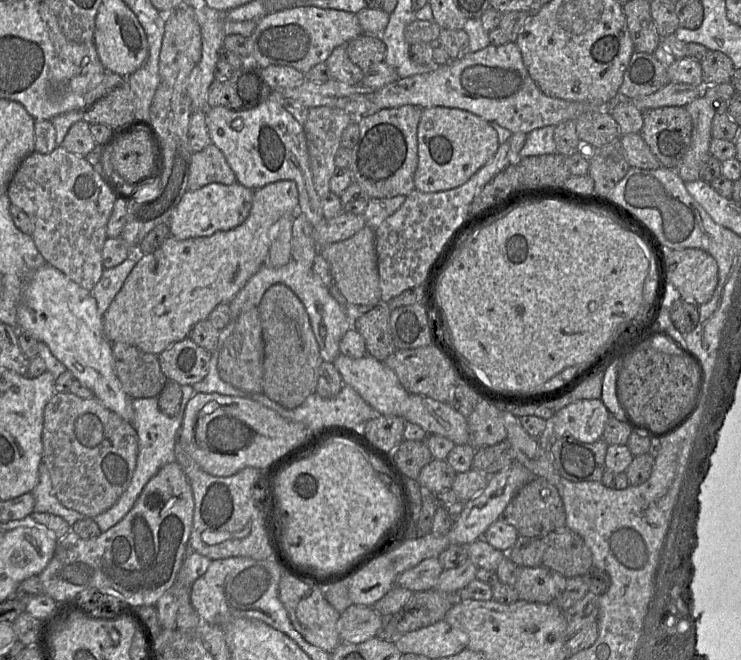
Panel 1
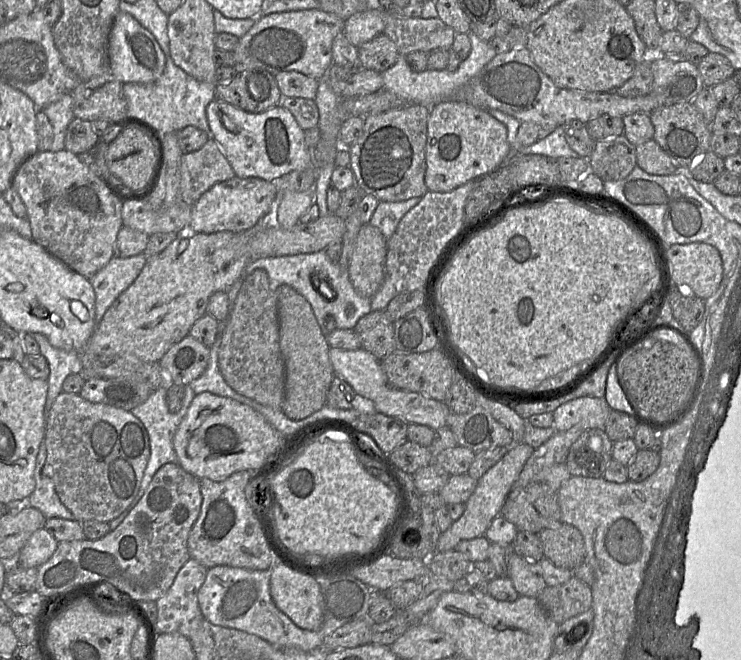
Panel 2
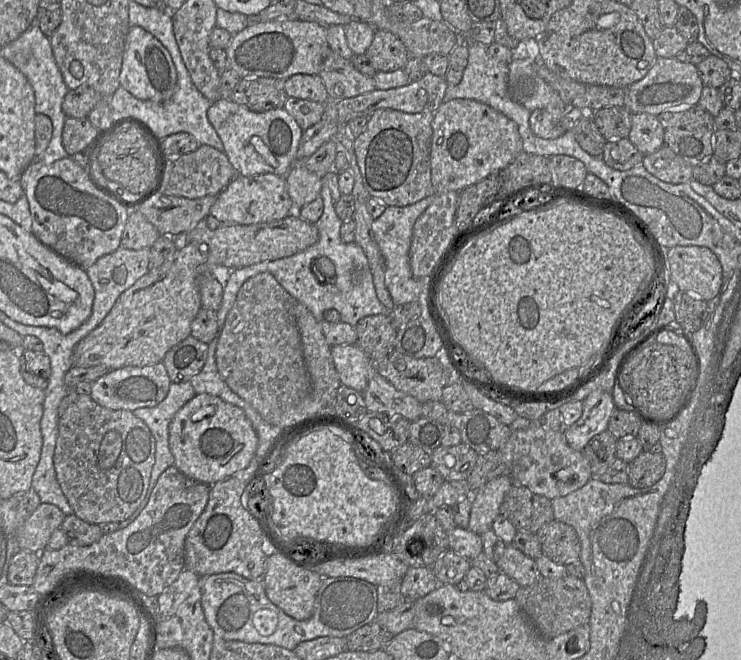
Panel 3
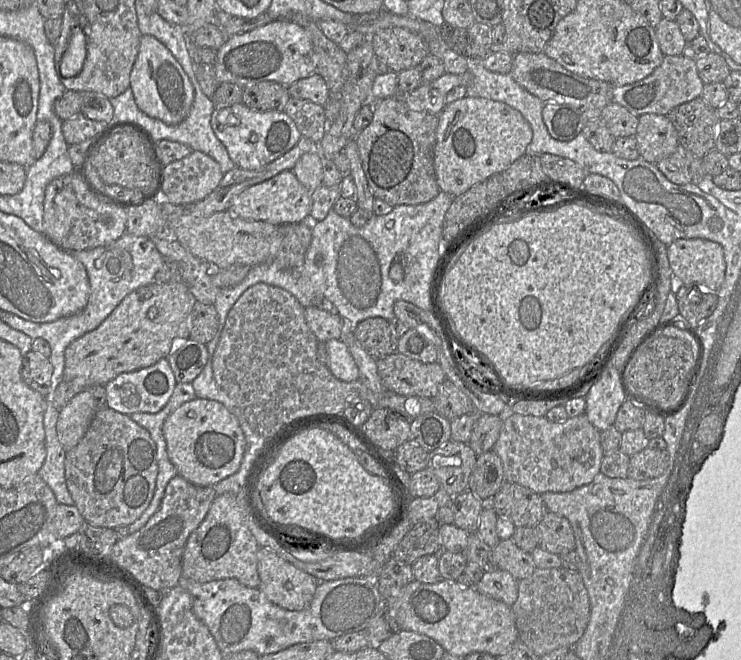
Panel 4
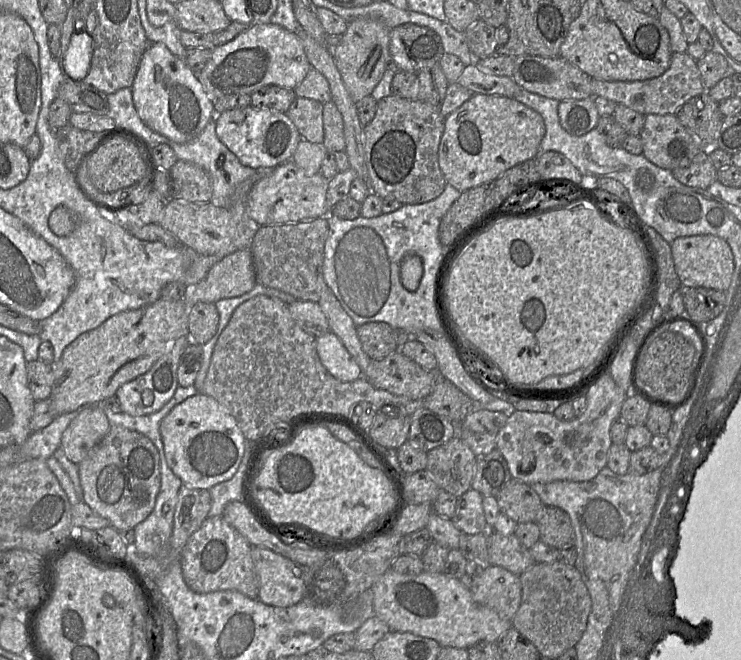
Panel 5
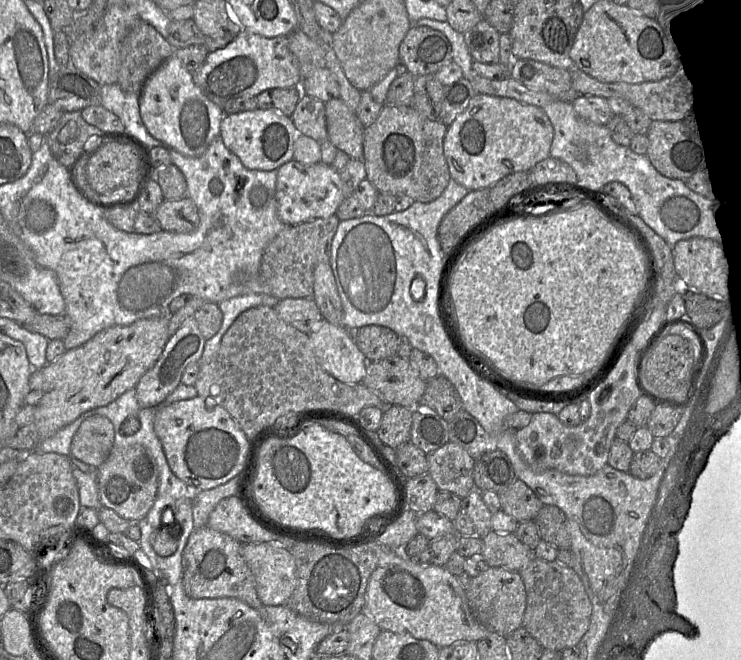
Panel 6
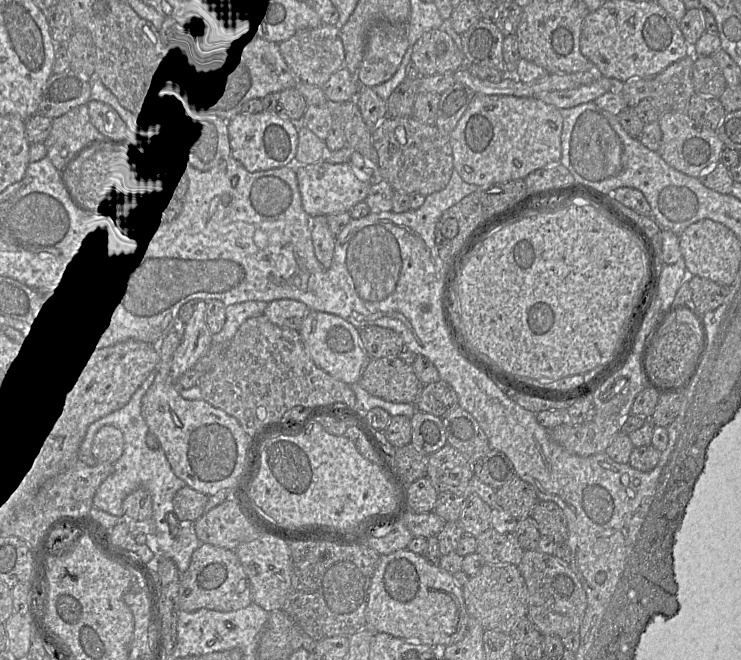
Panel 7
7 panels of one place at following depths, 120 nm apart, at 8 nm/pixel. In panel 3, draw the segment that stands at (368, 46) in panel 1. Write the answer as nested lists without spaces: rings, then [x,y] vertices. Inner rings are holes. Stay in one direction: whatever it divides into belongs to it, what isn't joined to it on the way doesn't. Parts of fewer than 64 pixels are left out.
[[[384,30],[375,31],[365,55],[377,72],[402,69],[411,57],[403,42],[391,32]]]

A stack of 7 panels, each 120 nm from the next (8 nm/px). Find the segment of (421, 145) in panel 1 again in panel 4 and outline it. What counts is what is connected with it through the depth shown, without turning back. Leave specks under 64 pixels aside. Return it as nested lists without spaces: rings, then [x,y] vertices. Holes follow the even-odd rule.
[[[464,97],[438,115],[434,170],[441,191],[453,198],[502,173],[526,154],[533,137],[530,124],[511,106],[483,97]]]

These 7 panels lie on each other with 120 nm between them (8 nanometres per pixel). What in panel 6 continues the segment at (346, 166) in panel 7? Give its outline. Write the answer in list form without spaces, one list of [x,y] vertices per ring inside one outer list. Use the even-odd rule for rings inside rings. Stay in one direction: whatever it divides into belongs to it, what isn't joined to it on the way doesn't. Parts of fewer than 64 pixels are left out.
[[[292,159],[277,169],[277,213],[285,225],[296,225],[335,215],[339,205],[349,195],[339,171],[331,165],[322,162],[305,165]]]

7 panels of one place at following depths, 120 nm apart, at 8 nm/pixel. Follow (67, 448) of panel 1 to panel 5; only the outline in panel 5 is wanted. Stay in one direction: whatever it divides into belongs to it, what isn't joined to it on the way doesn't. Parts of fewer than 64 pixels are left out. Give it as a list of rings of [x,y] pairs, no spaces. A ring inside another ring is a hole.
[[[110,426],[108,433],[77,464],[81,501],[107,519],[116,530],[133,529],[152,512],[160,488],[159,453],[152,441],[140,432],[122,426]]]

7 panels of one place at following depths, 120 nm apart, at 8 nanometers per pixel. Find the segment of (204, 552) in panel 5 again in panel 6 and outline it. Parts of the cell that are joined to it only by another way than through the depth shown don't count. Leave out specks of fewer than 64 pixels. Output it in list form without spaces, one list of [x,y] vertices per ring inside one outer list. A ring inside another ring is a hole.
[[[205,526],[194,529],[183,551],[183,587],[187,596],[193,599],[236,598],[254,609],[263,606],[257,596],[252,572],[242,556],[242,544],[227,534]]]

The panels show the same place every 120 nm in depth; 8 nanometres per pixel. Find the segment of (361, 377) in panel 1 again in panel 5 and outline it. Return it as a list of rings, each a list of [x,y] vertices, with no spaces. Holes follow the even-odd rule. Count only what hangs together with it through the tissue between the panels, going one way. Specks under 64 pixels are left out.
[[[329,331],[316,338],[320,362],[337,380],[352,382],[362,377],[362,371],[339,338]]]

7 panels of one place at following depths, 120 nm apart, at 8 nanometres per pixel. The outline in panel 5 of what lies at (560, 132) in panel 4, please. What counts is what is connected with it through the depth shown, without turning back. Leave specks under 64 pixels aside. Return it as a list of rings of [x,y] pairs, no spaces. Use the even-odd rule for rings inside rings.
[[[594,97],[560,101],[558,116],[562,128],[574,136],[582,136],[596,128],[600,118]]]

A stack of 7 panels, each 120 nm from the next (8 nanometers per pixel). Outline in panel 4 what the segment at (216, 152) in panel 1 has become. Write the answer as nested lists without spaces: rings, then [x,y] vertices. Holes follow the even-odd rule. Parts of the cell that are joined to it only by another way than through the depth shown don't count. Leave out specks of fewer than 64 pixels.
[[[201,151],[165,166],[162,197],[178,206],[190,205],[206,198],[221,182],[224,173],[220,165]]]

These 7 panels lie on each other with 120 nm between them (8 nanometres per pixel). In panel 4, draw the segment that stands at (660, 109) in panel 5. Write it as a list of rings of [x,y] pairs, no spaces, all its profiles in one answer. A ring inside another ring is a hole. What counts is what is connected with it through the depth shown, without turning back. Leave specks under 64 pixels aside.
[[[664,55],[661,64],[646,78],[624,86],[612,86],[612,101],[636,116],[667,115],[673,108],[701,97],[704,83],[699,78],[695,59],[683,55]]]

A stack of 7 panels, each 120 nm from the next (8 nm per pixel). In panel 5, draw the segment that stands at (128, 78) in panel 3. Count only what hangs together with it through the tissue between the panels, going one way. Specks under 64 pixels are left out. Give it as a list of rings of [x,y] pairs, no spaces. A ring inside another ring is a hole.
[[[150,43],[145,49],[131,91],[140,119],[150,129],[176,143],[194,140],[215,116],[213,98],[206,92],[197,74],[163,43]]]

